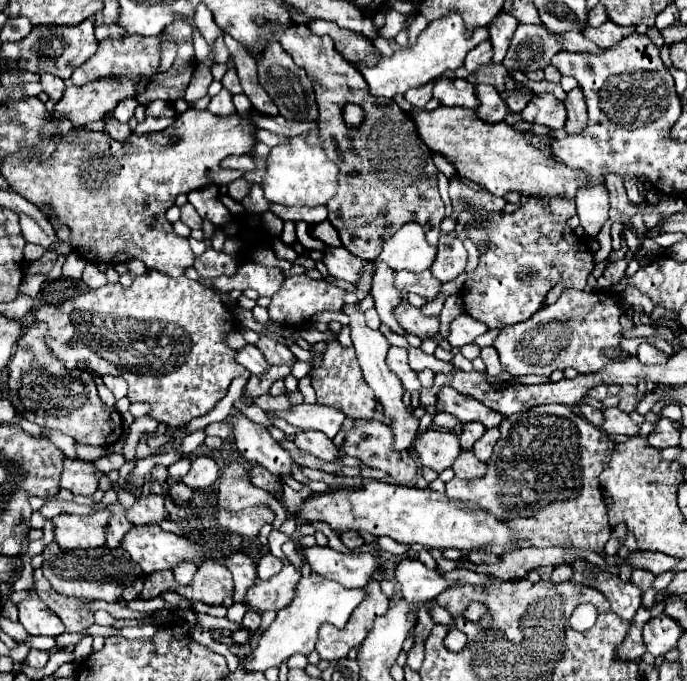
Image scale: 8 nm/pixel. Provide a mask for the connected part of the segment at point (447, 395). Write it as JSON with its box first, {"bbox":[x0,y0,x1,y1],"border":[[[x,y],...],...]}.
{"bbox":[436,385,502,429],"border":[[[444,385],[438,391],[438,401],[436,401],[436,411],[442,413],[452,413],[454,417],[458,417],[462,423],[470,423],[470,421],[478,421],[482,423],[486,429],[490,427],[498,427],[502,423],[502,415],[494,413],[492,409],[484,407],[478,399],[472,399],[468,395],[460,395],[456,389]]]}

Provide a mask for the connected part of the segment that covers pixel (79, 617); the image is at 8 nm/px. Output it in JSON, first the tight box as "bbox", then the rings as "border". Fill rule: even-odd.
{"bbox":[34,569,94,633],"border":[[[40,569],[34,571],[34,585],[38,589],[40,599],[44,599],[44,603],[62,619],[62,623],[64,623],[68,633],[86,631],[94,623],[94,615],[92,613],[80,611],[80,605],[86,603],[86,601],[78,599],[78,597],[66,597],[66,595],[56,593],[50,587],[50,583],[44,579]]]}

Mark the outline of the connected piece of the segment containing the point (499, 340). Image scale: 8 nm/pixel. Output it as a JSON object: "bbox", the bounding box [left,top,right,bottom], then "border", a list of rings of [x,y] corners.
{"bbox":[494,289,628,377],"border":[[[564,289],[556,303],[546,305],[540,311],[536,311],[536,315],[532,315],[532,319],[526,319],[524,323],[516,323],[512,327],[504,327],[494,341],[494,347],[500,355],[500,363],[502,363],[504,371],[510,375],[530,375],[534,371],[542,371],[542,373],[534,373],[534,375],[548,377],[552,371],[566,369],[566,367],[574,367],[580,375],[590,375],[594,371],[602,371],[610,361],[614,361],[612,357],[606,357],[608,349],[620,349],[622,353],[618,359],[628,359],[628,351],[624,351],[620,345],[620,341],[622,341],[620,315],[622,315],[620,299],[610,291],[586,293],[580,289]]]}

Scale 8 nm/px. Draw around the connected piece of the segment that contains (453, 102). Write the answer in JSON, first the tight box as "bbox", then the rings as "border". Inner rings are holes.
{"bbox":[432,77,478,109],"border":[[[440,77],[434,81],[432,97],[440,101],[440,105],[450,105],[450,107],[468,107],[474,109],[478,105],[476,95],[474,95],[474,85],[466,79],[446,79]]]}

